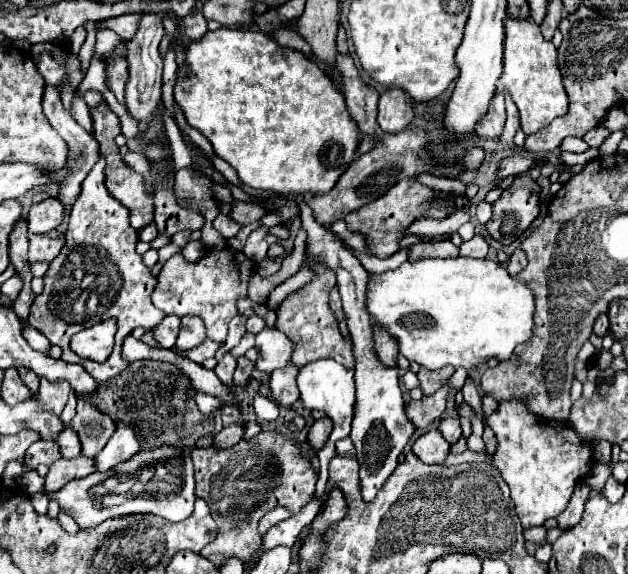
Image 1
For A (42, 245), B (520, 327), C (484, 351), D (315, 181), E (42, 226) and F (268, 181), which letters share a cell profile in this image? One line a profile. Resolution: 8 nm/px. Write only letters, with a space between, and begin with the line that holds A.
A
B C
D F
E

